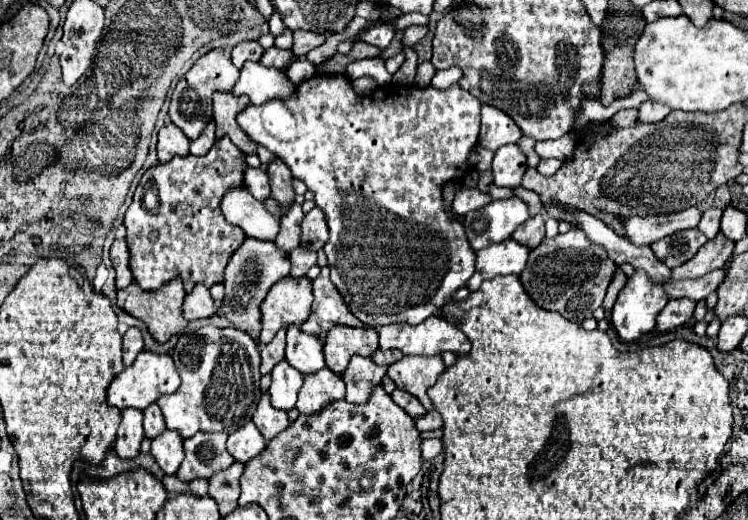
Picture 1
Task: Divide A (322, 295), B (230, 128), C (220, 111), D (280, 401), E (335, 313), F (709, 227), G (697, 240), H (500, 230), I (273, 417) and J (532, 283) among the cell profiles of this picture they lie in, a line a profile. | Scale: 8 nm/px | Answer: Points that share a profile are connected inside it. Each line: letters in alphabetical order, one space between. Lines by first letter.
A E
B C
D
F
G
H
I
J

